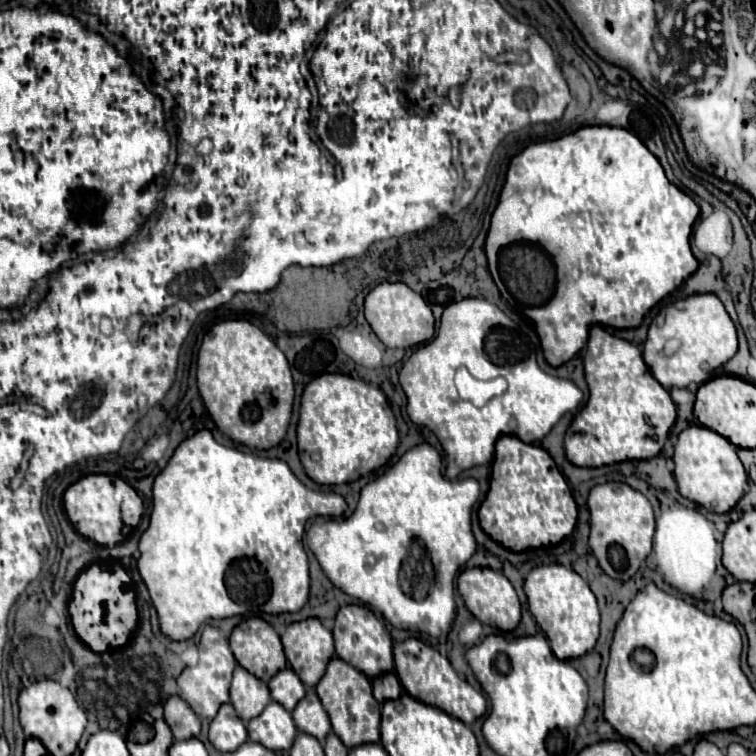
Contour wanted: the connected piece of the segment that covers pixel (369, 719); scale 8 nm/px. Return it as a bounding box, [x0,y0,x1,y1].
[317,656,381,748]

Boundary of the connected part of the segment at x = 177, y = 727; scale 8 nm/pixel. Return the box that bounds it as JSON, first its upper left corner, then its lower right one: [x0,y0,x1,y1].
[165,696,201,740]

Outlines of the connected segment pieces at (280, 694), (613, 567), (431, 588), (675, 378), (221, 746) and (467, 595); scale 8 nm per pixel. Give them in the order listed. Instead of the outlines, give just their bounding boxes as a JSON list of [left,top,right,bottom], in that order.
[[269,668,305,710],[589,482,655,580],[307,442,480,640],[641,294,737,388],[209,702,247,752],[457,568,521,632]]

